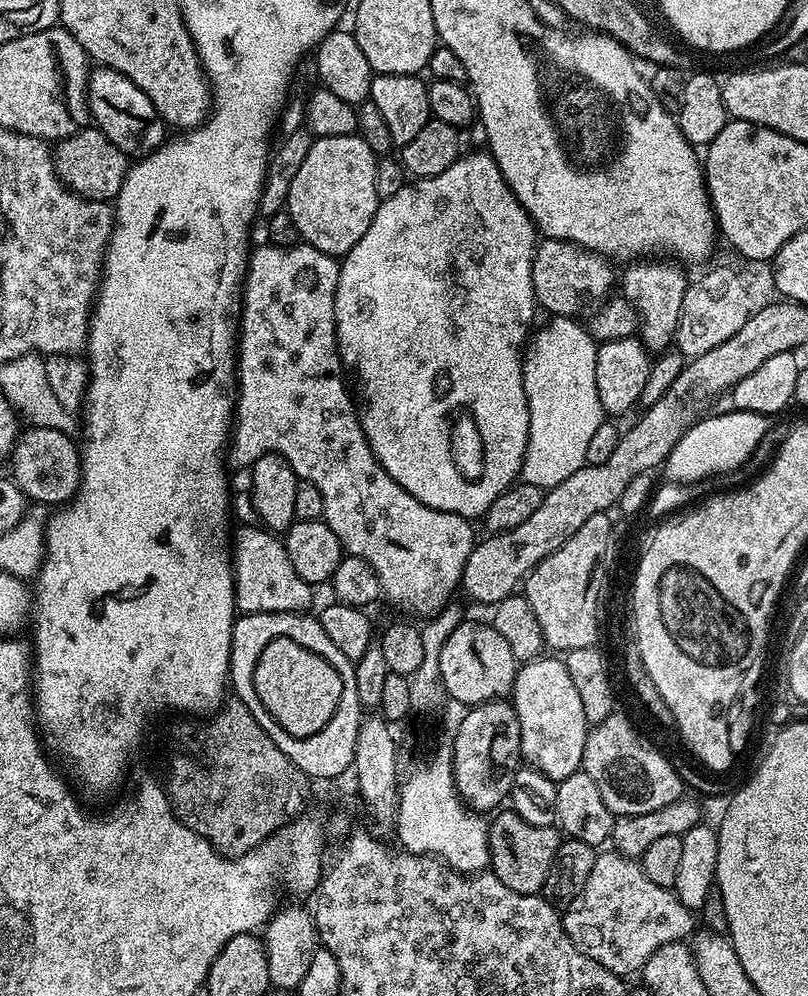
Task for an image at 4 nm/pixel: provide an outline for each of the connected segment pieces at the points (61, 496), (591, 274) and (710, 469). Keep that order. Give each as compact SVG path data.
M32 426L17 437L10 453L12 473L10 478L19 486L31 503L62 506L69 503L80 491L81 462L83 460L77 441L60 430Z
M541 239L536 245L535 260L532 263L536 303L553 317L579 317L579 312L587 304L595 305L609 299L613 291L612 284L614 288L611 267L613 265L600 253L591 252L580 244L571 244L568 240Z
M728 410L726 414L703 417L688 428L675 444L662 468L671 483L699 483L700 479L746 464L753 450L767 437L769 417L750 411Z

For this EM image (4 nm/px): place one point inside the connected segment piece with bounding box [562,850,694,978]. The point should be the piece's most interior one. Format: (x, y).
(620, 919)

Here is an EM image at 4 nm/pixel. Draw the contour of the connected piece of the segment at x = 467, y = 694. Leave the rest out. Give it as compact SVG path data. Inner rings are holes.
M472 618L465 619L458 630L446 638L440 651L442 688L449 701L457 700L463 706L485 704L507 697L516 681L517 667L518 661L510 651L510 645L502 639L502 634L498 634L491 623L479 624Z

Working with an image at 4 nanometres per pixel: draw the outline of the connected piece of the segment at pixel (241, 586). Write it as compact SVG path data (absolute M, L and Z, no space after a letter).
M263 526L244 528L240 541L234 544L234 575L236 577L237 613L249 612L299 612L312 604L313 585L306 583L302 574L294 570L290 554L283 539Z

